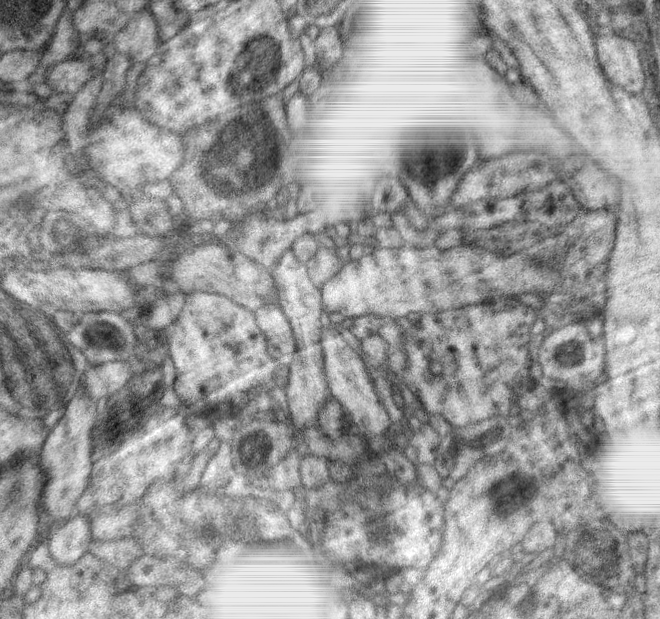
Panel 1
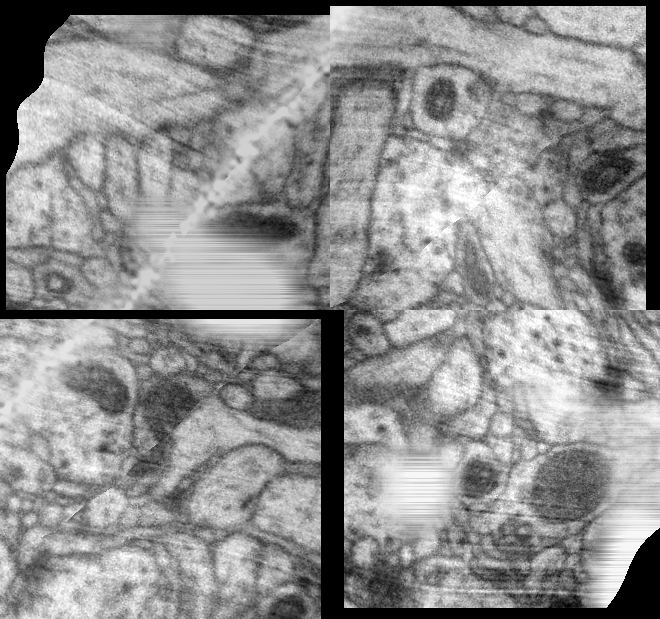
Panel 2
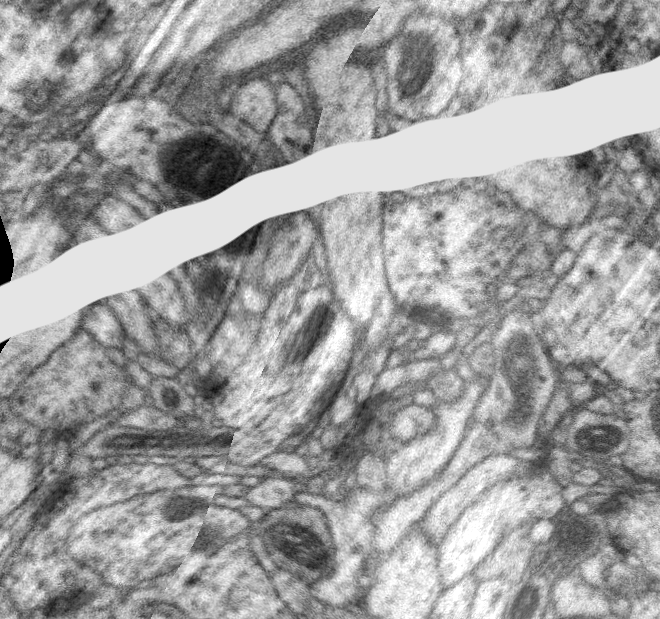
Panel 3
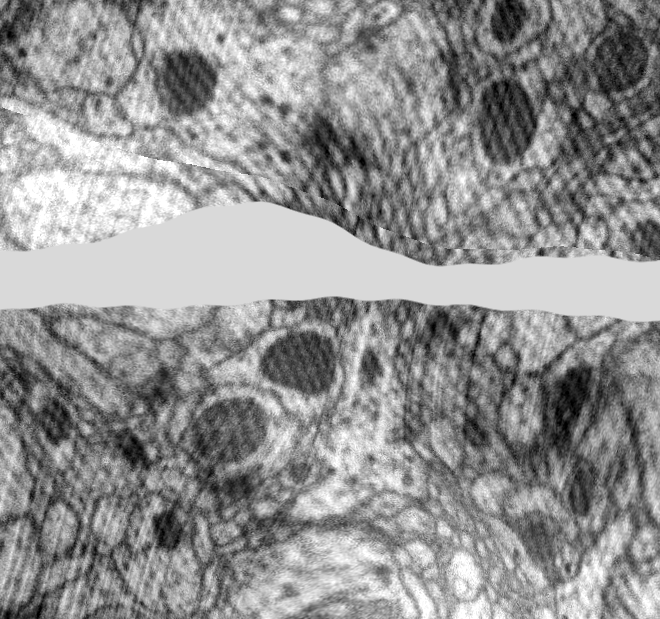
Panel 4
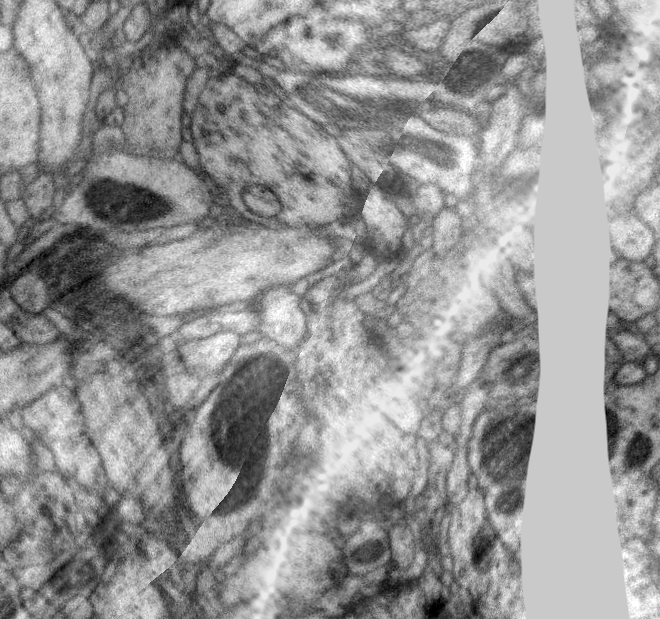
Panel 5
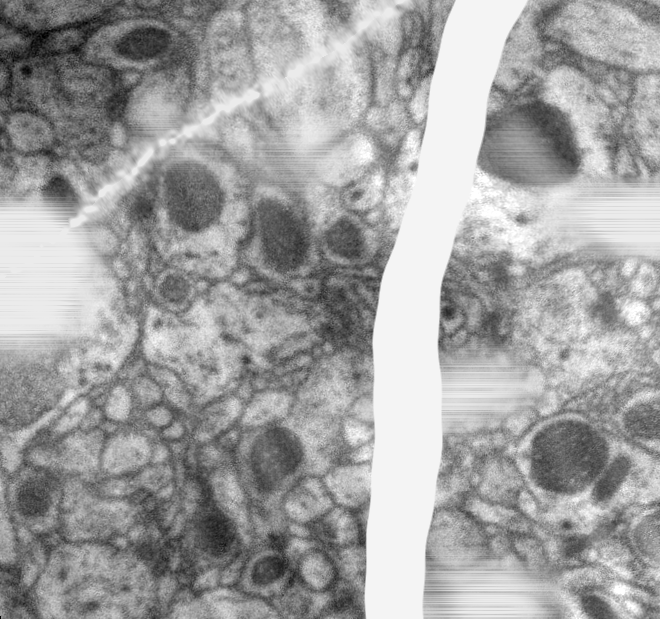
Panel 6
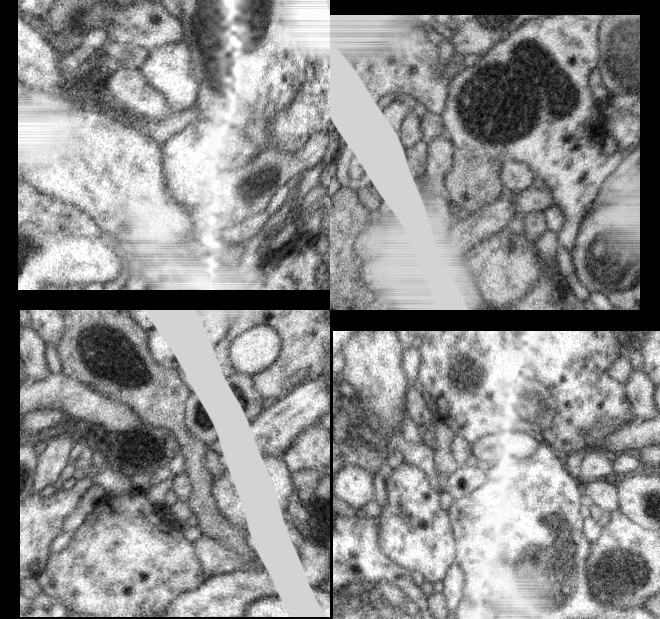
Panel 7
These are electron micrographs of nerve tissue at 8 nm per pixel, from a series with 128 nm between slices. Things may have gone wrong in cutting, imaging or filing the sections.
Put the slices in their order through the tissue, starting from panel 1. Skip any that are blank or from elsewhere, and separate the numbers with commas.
1, 2, 3, 5, 7, 6, 4

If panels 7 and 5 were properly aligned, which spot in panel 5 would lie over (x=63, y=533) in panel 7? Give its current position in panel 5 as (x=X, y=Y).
(x=604, y=0)

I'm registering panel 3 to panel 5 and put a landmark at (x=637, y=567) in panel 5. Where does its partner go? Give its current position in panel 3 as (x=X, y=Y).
(x=64, y=583)

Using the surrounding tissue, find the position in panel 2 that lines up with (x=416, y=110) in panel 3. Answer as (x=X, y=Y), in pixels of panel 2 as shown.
(x=432, y=134)

